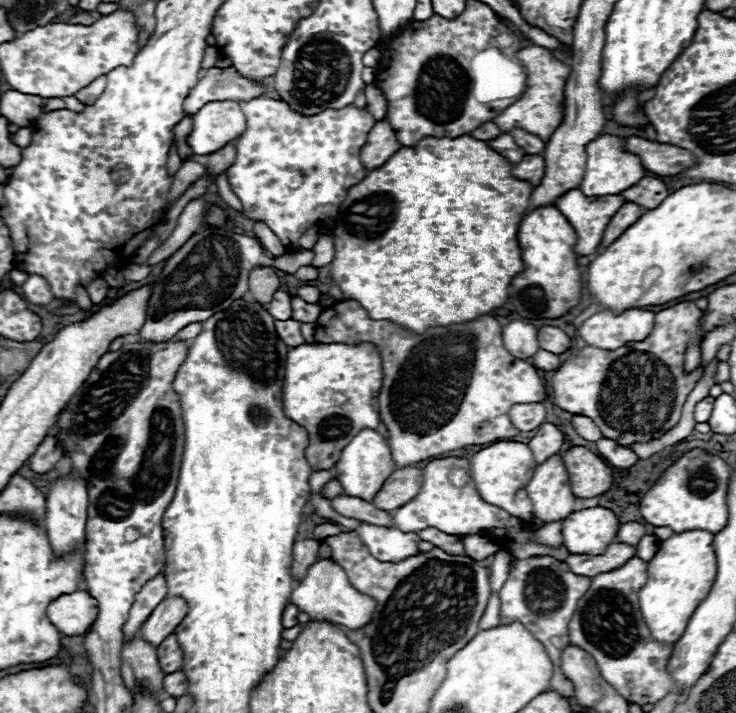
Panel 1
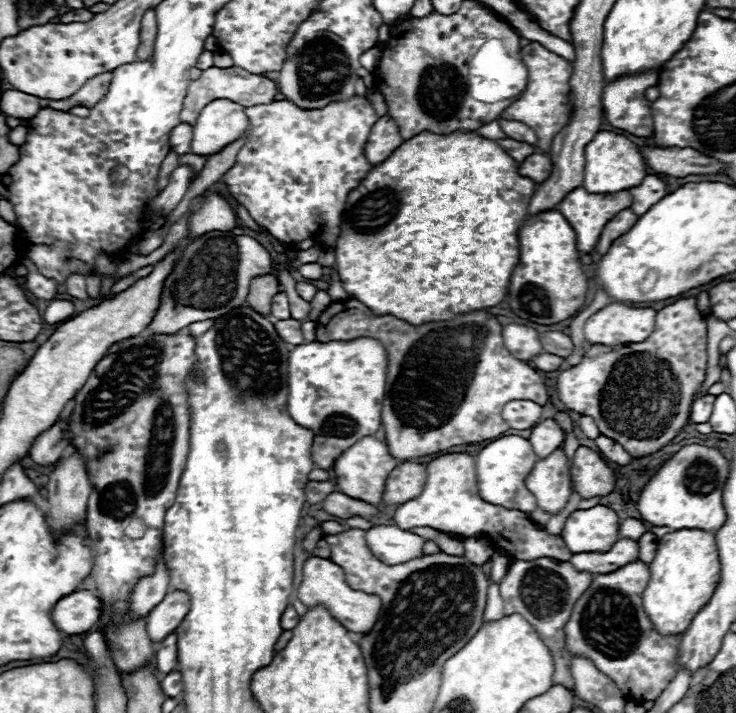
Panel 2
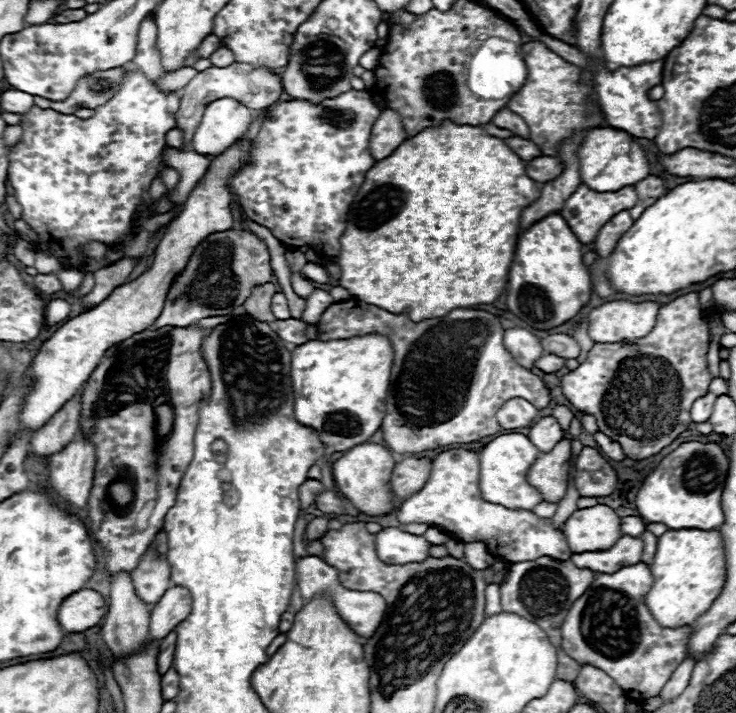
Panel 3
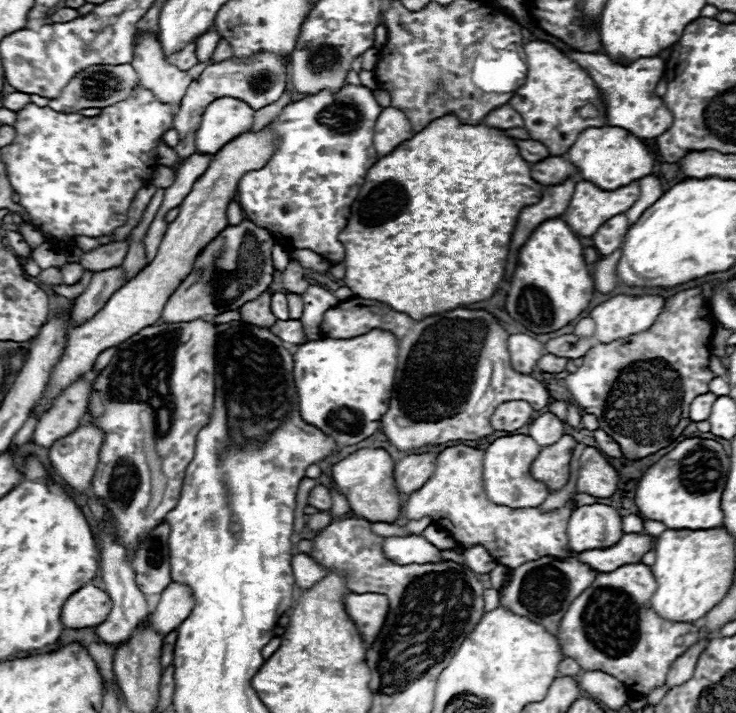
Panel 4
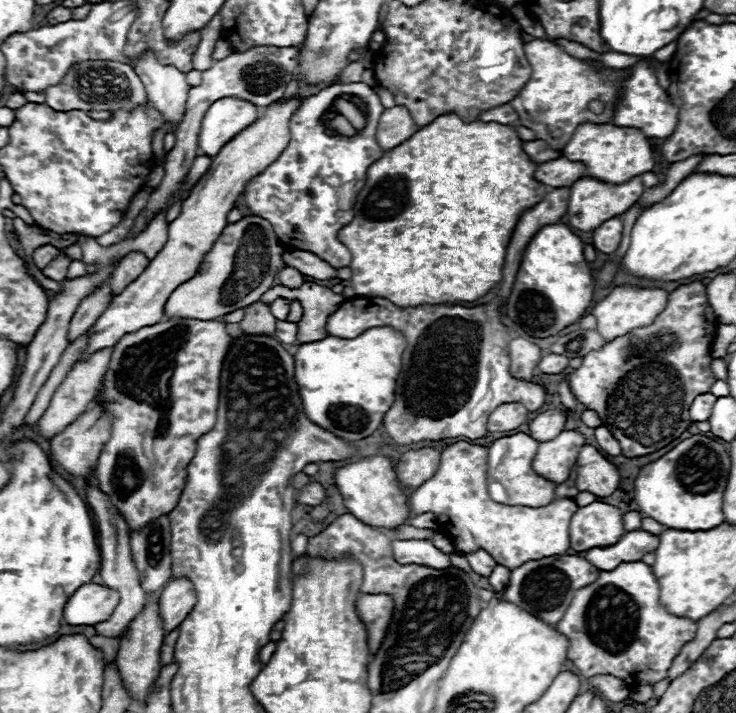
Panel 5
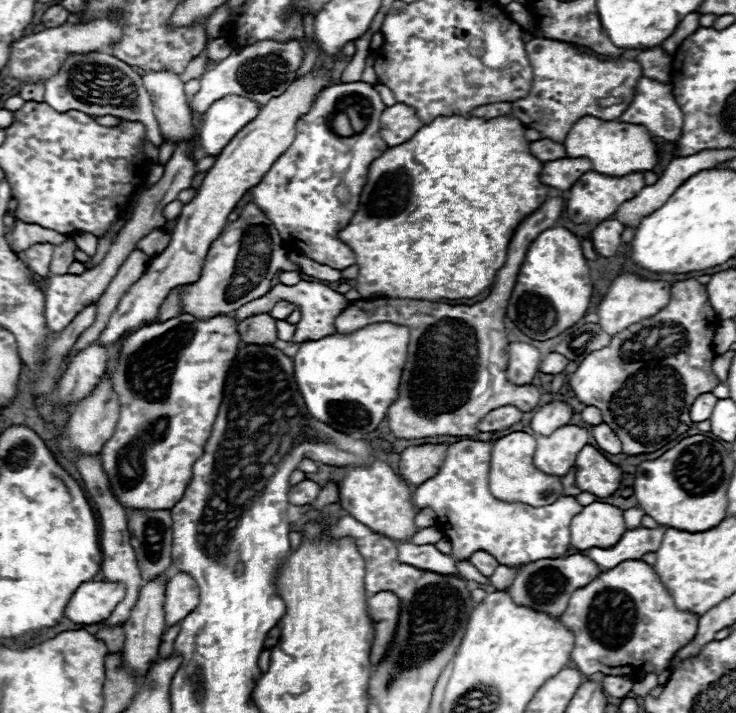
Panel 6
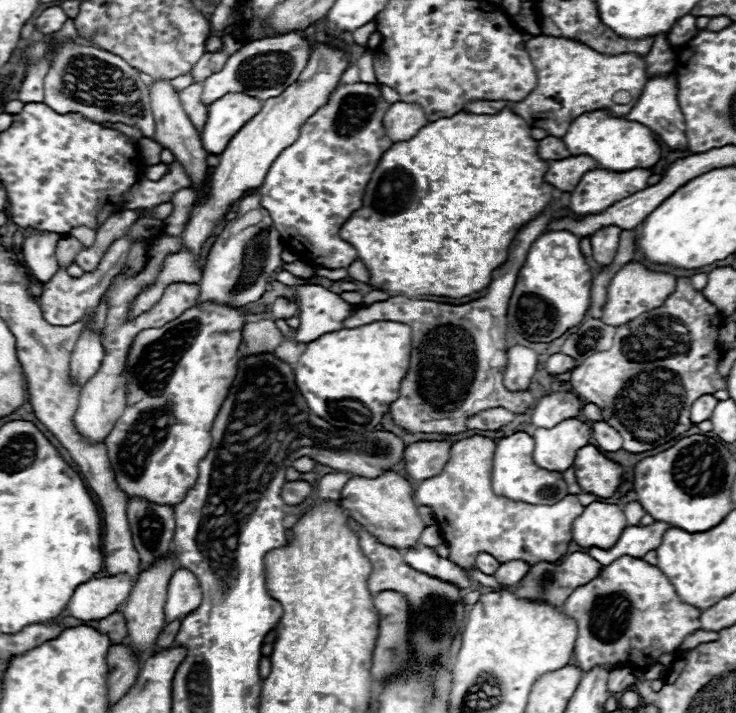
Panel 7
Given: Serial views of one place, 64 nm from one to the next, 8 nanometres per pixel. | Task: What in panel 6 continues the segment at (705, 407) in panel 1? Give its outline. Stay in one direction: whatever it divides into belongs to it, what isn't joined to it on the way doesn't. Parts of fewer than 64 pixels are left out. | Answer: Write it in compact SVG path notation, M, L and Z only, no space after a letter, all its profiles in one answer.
M702 394L698 396L698 400L694 400L692 408L690 408L690 418L692 422L702 422L702 420L708 420L712 410L714 410L714 404L716 404L716 396L714 394Z

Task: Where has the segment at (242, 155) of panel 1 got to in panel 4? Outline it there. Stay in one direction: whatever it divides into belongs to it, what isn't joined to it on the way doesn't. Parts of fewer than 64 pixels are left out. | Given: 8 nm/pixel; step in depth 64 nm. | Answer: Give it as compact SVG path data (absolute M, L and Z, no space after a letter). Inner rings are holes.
M346 84L346 88L340 88L334 94L318 92L314 96L306 96L298 102L288 104L274 122L274 128L280 134L280 148L264 168L248 172L238 184L238 198L246 216L256 224L266 226L270 232L276 232L274 238L284 244L290 244L294 248L308 248L320 256L326 256L330 264L344 262L346 252L338 240L338 234L348 224L350 206L364 184L364 176L368 168L378 160L372 136L374 136L374 124L380 112L382 112L382 106L376 102L372 90L368 90L366 86L354 86L354 84ZM334 102L352 106L360 116L360 124L358 126L348 124L344 128L340 124L334 126L334 122L326 124L322 120L322 114Z

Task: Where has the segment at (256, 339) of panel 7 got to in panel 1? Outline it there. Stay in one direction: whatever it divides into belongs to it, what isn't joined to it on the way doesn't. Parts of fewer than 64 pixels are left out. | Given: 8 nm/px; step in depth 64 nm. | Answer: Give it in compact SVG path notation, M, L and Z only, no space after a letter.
M270 266L254 268L250 272L248 284L250 284L250 298L256 300L258 304L266 306L272 300L274 292L280 288L280 278L278 278L276 270Z

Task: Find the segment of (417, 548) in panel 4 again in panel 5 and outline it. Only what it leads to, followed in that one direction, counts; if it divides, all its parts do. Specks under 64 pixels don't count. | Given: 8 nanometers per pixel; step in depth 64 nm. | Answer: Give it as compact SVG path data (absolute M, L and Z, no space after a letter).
M394 540L392 552L398 564L418 564L430 568L448 568L452 564L448 554L440 552L428 540Z

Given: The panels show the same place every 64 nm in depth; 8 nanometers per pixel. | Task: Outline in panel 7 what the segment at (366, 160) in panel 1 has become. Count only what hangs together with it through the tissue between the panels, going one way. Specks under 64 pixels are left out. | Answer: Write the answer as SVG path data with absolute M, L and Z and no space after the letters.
M408 102L392 104L384 116L384 128L392 142L410 140L426 124L428 120L422 106L408 104Z

